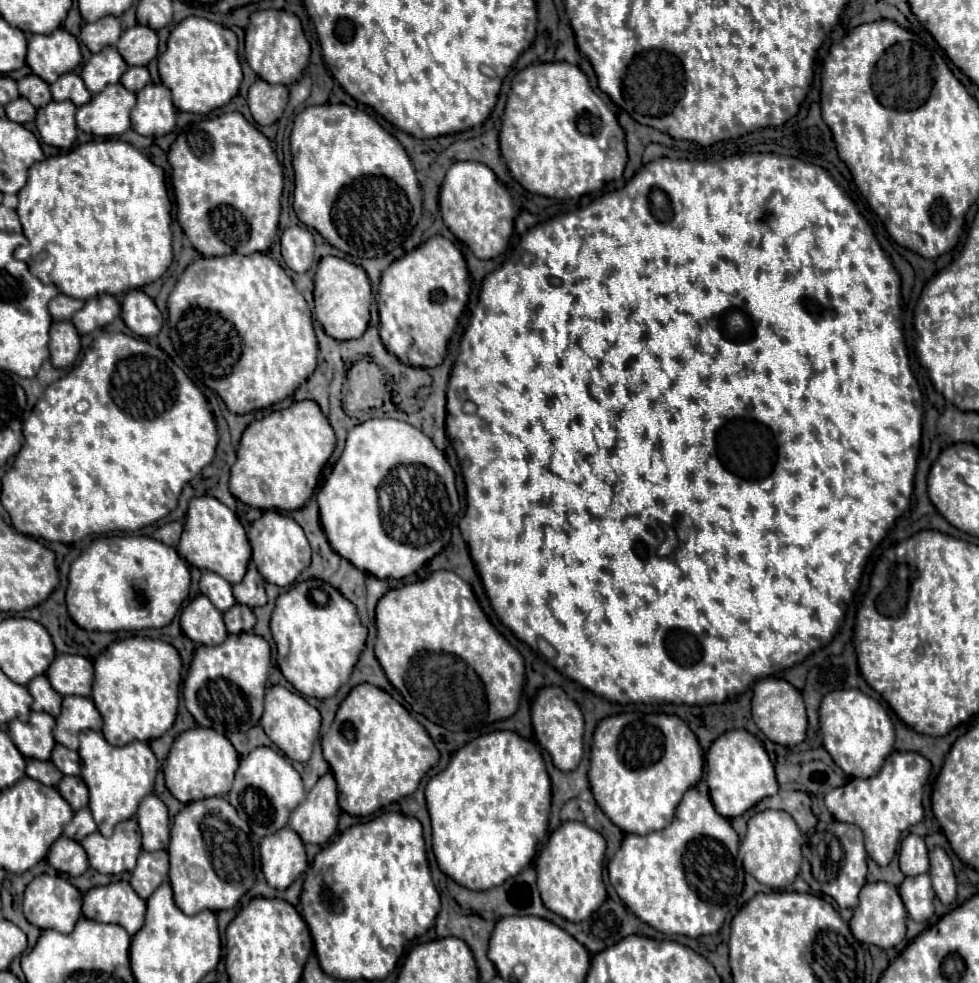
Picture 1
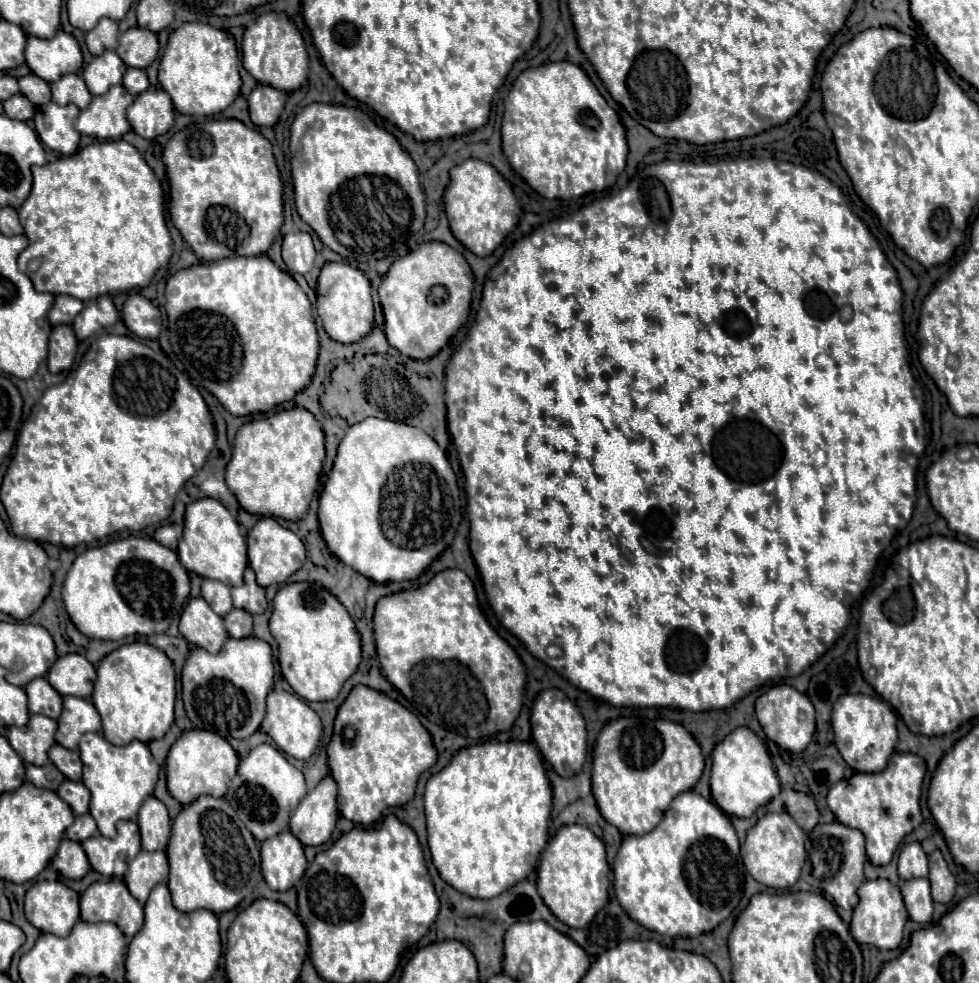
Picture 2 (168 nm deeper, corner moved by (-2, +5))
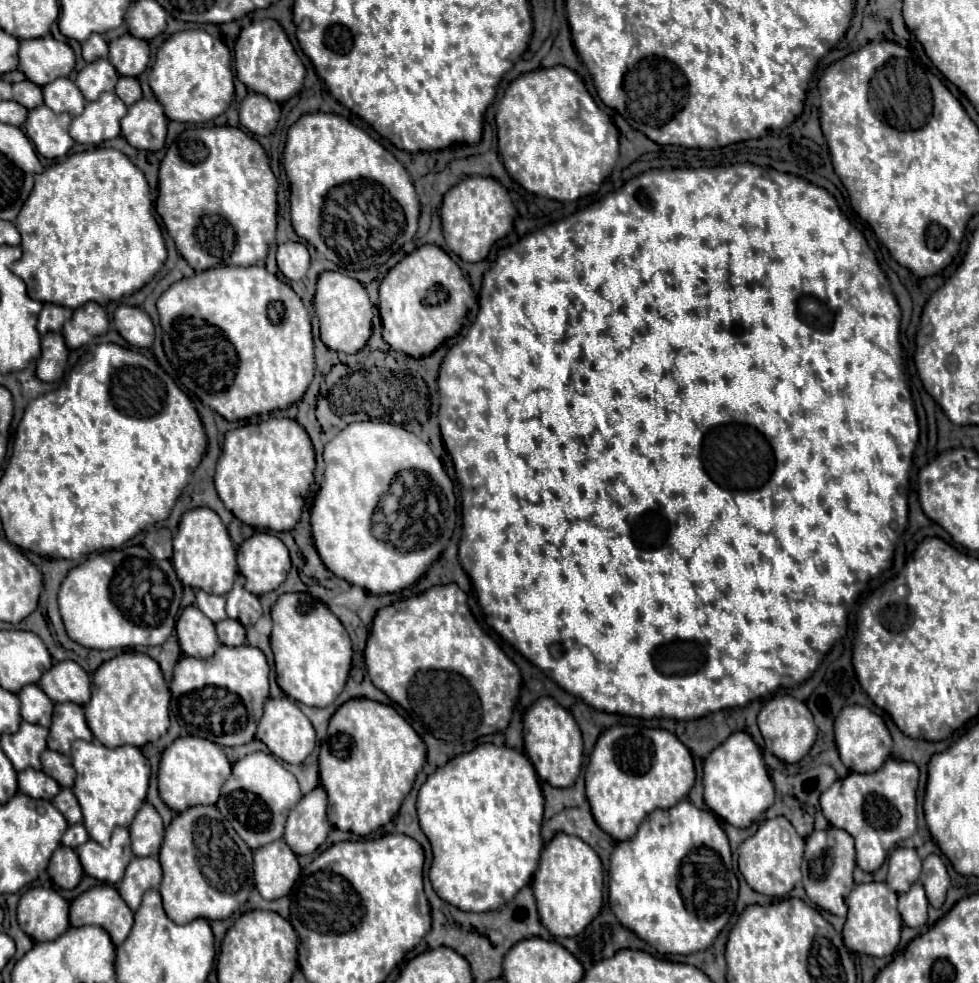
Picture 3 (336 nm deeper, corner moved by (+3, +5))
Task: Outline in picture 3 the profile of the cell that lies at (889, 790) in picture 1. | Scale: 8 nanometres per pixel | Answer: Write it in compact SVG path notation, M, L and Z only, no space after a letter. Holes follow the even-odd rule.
M889 758L881 770L871 774L857 774L851 772L847 778L837 780L831 788L827 788L821 794L821 810L831 826L847 830L855 838L855 850L857 850L857 866L865 872L875 872L885 862L889 850L899 842L915 834L917 830L917 816L915 816L915 790L919 780L919 768L913 762L895 760Z

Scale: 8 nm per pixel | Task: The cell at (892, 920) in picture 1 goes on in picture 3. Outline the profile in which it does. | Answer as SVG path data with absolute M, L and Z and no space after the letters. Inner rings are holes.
M885 882L857 884L847 896L847 922L843 926L843 940L851 952L869 954L869 956L889 956L899 944L901 938L901 914L897 912L897 892L893 892Z

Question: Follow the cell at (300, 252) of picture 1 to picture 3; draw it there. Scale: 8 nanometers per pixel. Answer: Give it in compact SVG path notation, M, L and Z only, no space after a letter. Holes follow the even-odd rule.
M283 242L277 248L277 266L289 280L301 280L309 268L309 250L301 242Z

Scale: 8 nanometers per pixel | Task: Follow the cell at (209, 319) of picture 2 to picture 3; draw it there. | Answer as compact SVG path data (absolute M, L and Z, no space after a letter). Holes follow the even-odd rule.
M263 264L255 266L215 266L205 272L199 272L191 278L183 278L175 284L171 284L157 300L157 310L161 318L161 328L163 328L163 348L173 364L181 384L191 390L203 404L207 404L211 410L219 412L225 420L243 420L259 414L267 414L273 410L283 410L289 408L293 402L301 400L307 386L311 384L315 372L314 343L311 338L311 320L307 314L307 308L303 306L301 298L293 292L293 288L287 282L281 282L275 274L269 274Z

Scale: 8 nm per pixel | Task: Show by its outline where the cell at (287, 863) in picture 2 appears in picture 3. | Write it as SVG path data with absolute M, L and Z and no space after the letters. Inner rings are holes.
M275 840L273 844L261 846L253 852L253 878L265 900L287 896L299 872L301 868L297 864L297 856L285 840Z

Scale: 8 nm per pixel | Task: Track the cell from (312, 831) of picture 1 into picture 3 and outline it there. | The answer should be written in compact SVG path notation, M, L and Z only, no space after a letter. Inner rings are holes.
M317 786L305 794L295 808L291 808L283 838L295 854L311 854L325 842L329 830L327 794L323 786Z

